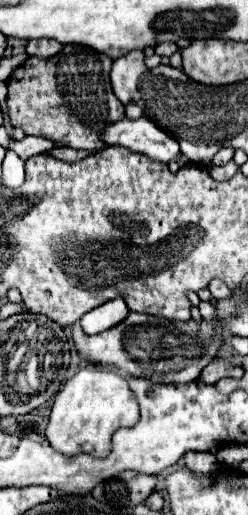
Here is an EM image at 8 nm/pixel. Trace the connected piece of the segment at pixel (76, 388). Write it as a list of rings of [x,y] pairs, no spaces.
[[[79,370],[55,396],[47,424],[47,440],[51,448],[63,456],[91,454],[93,458],[105,458],[109,454],[109,442],[117,428],[137,424],[139,408],[127,380],[111,370]]]

